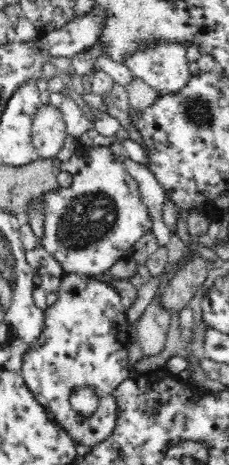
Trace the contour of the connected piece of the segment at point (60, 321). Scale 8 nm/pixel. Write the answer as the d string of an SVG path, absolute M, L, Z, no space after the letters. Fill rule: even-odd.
M64 274L60 287L55 292L57 301L44 310L42 331L29 350L23 354L21 376L36 401L46 410L47 418L53 424L63 428L75 445L92 448L105 441L119 421L119 404L114 391L120 383L135 381L132 364L129 362L129 345L133 334L129 325L126 310L122 307L119 295L101 278L91 278L76 274ZM79 388L91 388L98 399L97 410L88 417L83 417L71 406L71 394Z

